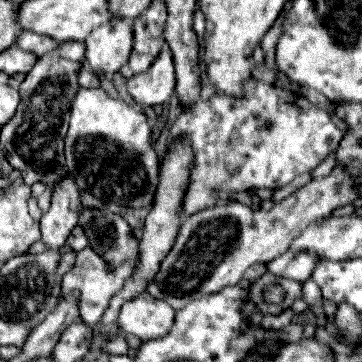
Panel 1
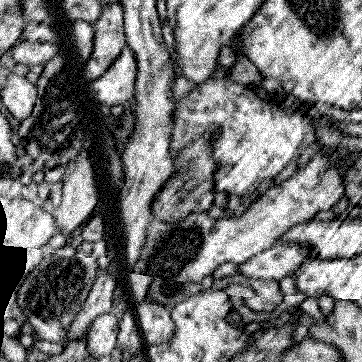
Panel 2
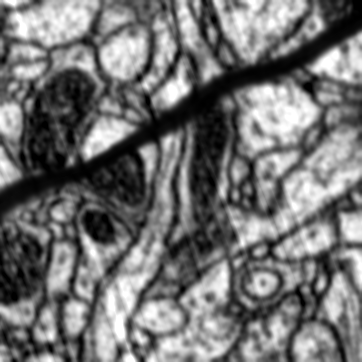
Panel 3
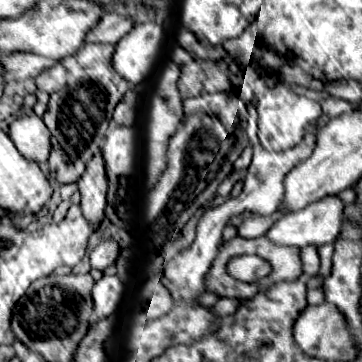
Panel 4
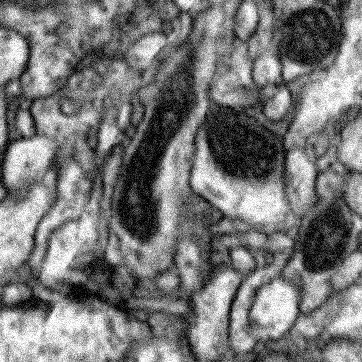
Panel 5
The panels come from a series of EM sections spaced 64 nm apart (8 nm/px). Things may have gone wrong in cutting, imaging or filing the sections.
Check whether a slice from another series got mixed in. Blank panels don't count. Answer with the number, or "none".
none

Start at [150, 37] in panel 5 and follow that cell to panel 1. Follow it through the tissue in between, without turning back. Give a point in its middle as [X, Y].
[145, 317]

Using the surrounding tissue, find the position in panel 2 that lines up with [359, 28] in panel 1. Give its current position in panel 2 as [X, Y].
[341, 29]

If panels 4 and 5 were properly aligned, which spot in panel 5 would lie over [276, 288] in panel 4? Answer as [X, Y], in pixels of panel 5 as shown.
[50, 87]

